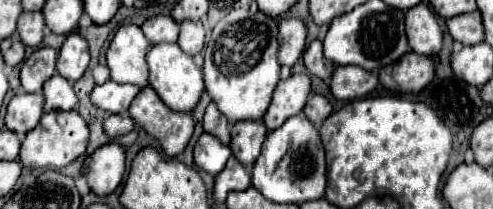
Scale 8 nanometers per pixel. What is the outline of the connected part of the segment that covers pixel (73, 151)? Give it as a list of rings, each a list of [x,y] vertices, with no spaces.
[[[50,111],[44,113],[40,123],[26,135],[20,147],[20,161],[28,169],[62,169],[76,157],[86,153],[88,127],[76,111]]]

